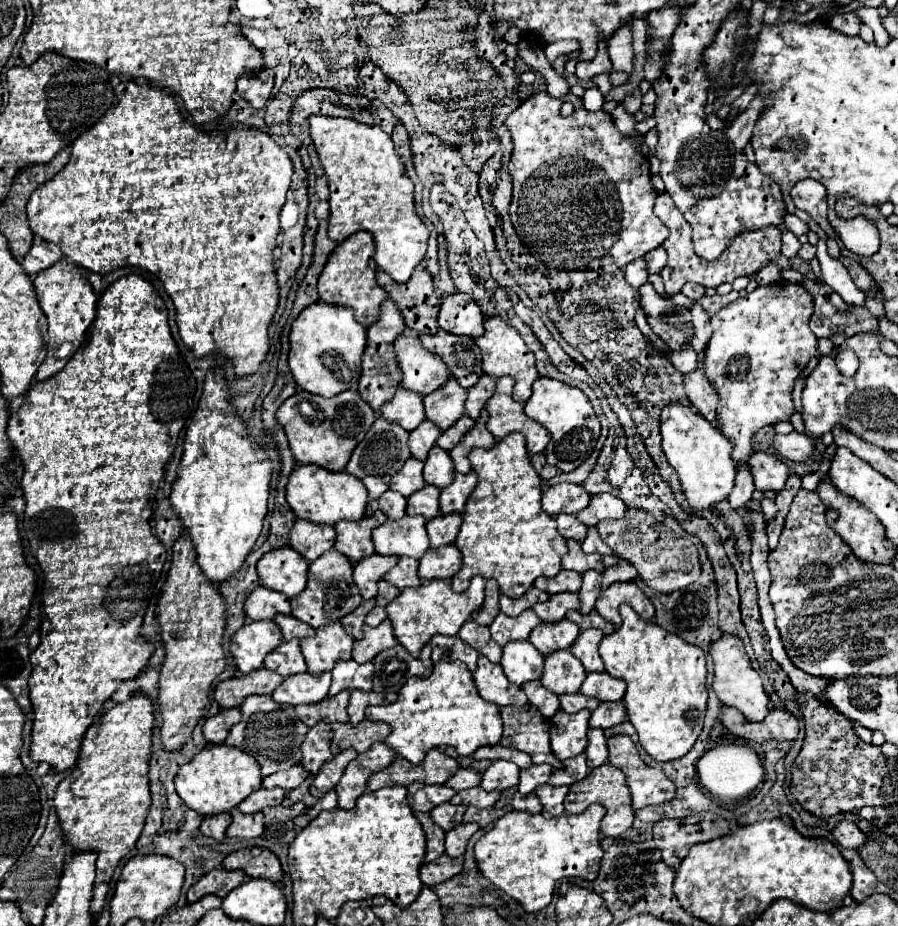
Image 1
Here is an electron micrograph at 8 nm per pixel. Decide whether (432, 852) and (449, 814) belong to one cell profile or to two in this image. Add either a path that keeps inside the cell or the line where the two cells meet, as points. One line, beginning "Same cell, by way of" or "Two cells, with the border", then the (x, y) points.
Two cells, with the border (429, 813), (430, 817), (432, 818), (432, 821), (435, 821), (436, 825), (439, 825), (446, 832)

